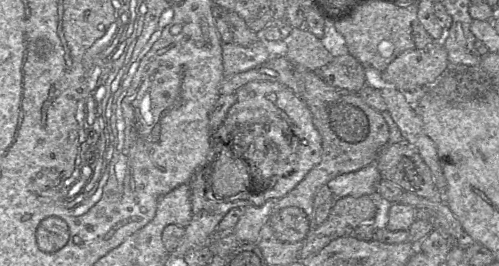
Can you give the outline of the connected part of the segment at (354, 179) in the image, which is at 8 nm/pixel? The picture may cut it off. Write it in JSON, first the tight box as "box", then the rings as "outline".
{"box":[327,164,382,199],"outline":[[[375,164],[358,171],[339,175],[327,183],[334,198],[370,196],[378,199],[377,187],[382,180]]]}

